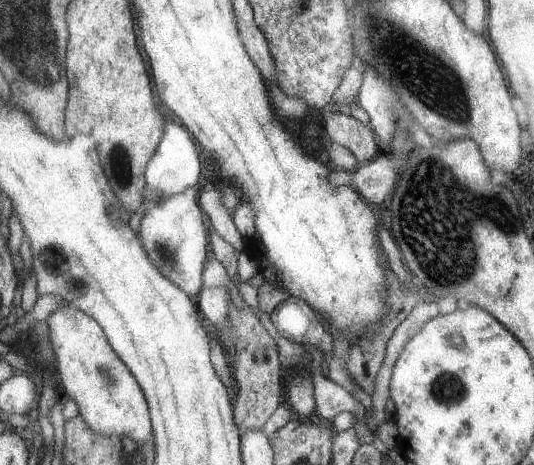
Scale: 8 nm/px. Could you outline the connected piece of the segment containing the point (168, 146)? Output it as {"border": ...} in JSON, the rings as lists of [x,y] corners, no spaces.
{"border":[[[168,121],[164,140],[148,167],[147,178],[150,190],[156,190],[158,194],[164,194],[164,196],[174,196],[198,185],[202,178],[202,170],[204,170],[201,151],[202,148],[186,126]]]}

